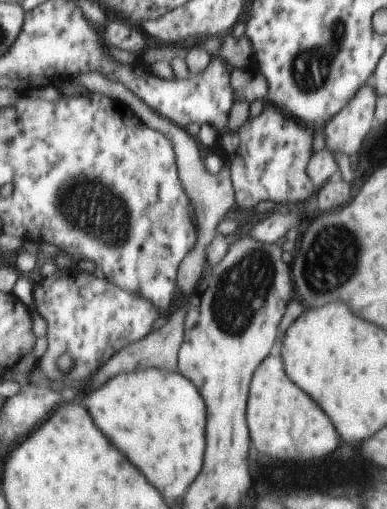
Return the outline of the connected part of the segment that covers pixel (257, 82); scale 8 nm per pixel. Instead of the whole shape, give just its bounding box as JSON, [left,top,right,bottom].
[232,65,270,104]

